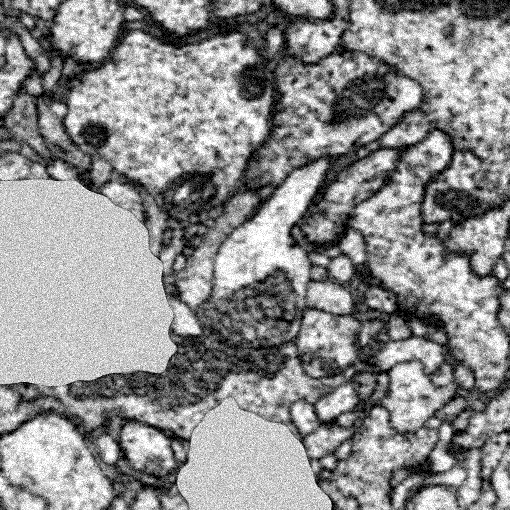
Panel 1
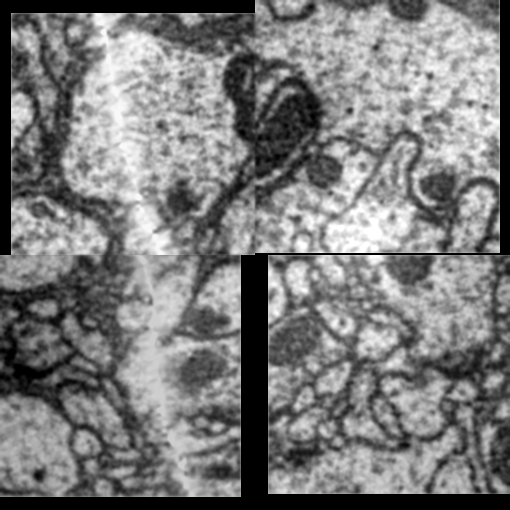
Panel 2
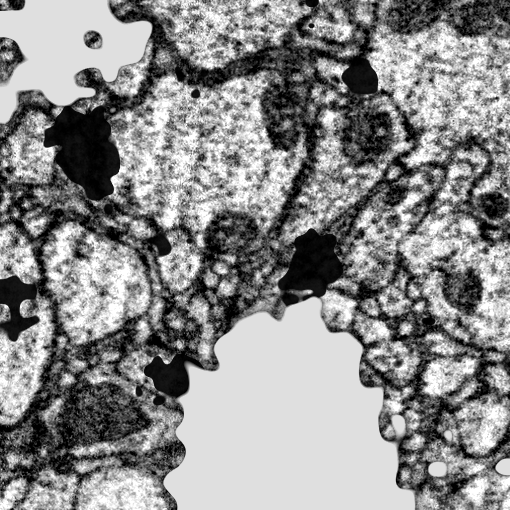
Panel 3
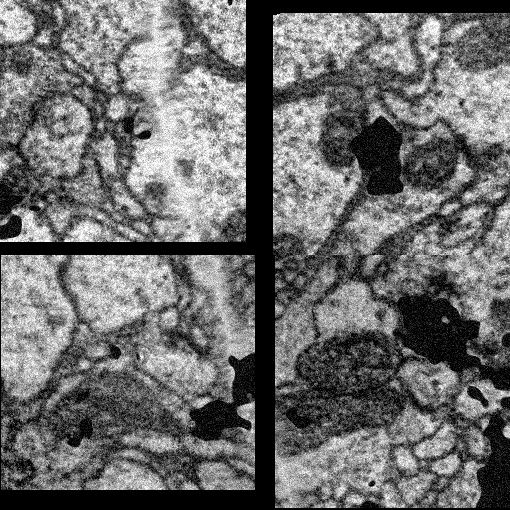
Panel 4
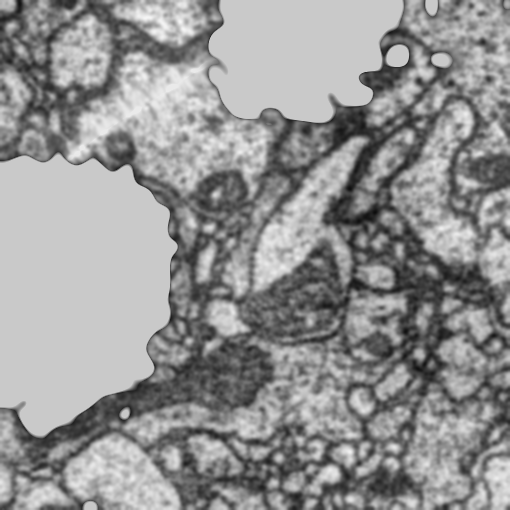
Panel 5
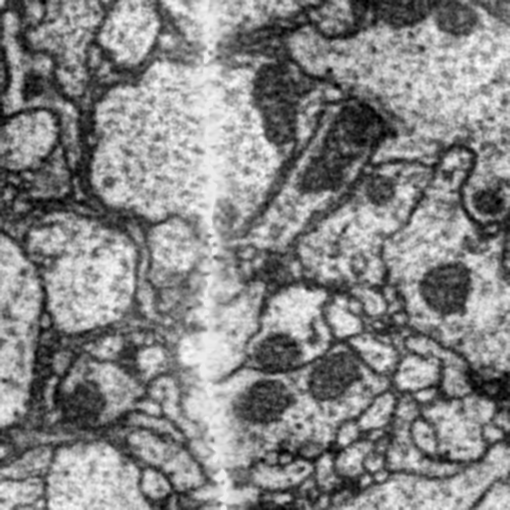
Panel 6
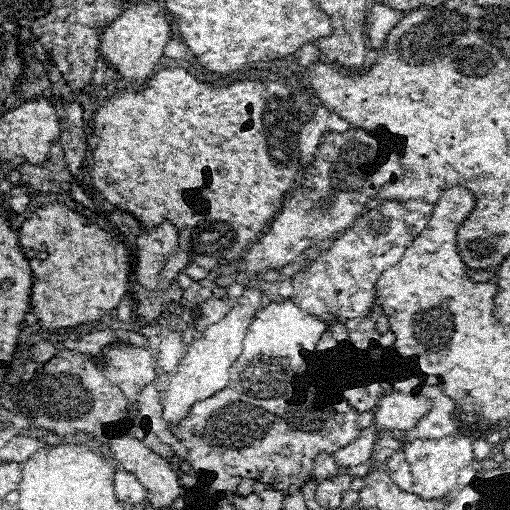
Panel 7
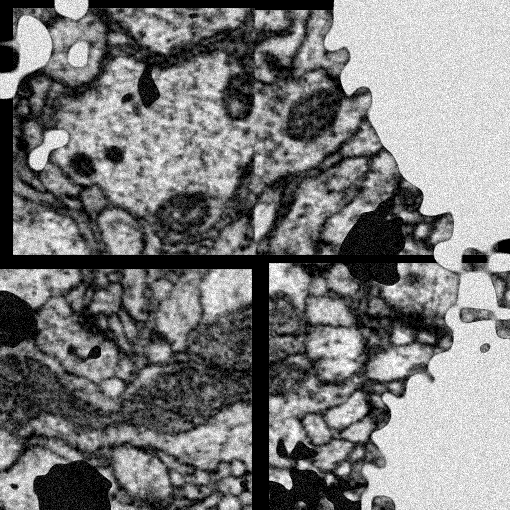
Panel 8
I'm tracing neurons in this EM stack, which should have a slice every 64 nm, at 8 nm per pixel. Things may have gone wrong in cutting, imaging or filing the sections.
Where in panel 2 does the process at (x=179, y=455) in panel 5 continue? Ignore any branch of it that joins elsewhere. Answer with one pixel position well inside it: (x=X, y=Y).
(x=86, y=443)

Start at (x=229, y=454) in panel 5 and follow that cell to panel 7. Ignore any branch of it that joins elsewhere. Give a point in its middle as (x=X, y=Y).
(x=162, y=485)

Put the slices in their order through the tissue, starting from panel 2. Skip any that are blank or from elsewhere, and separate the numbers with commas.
2, 6, 7, 3, 4, 8, 1, 5

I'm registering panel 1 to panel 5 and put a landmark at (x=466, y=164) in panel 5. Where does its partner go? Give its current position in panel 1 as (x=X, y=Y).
(x=438, y=195)

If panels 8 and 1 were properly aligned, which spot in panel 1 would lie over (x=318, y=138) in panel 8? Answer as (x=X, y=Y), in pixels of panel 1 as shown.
(x=353, y=126)

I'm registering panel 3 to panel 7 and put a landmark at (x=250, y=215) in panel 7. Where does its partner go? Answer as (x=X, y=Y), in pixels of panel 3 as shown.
(x=263, y=205)

